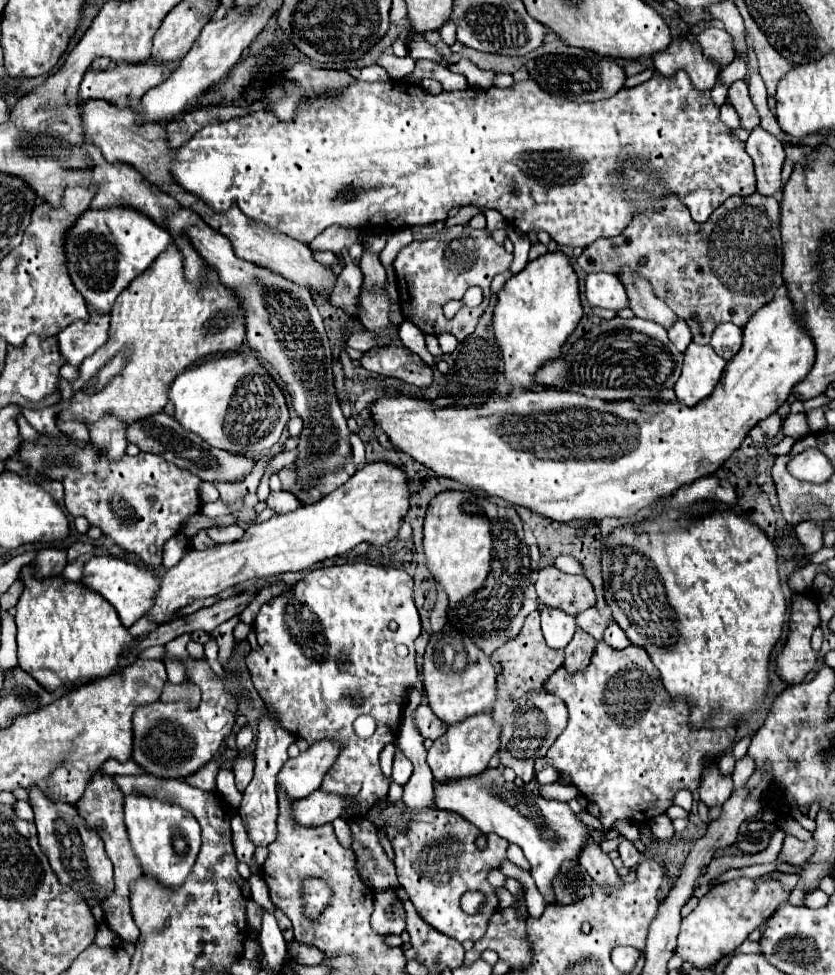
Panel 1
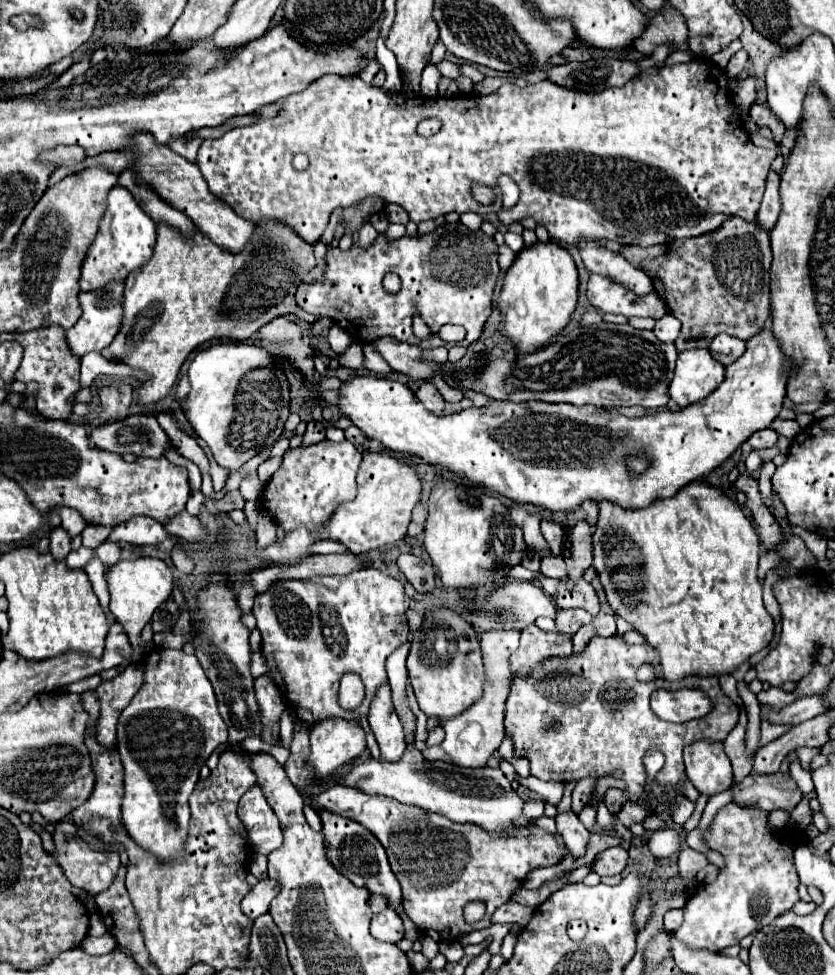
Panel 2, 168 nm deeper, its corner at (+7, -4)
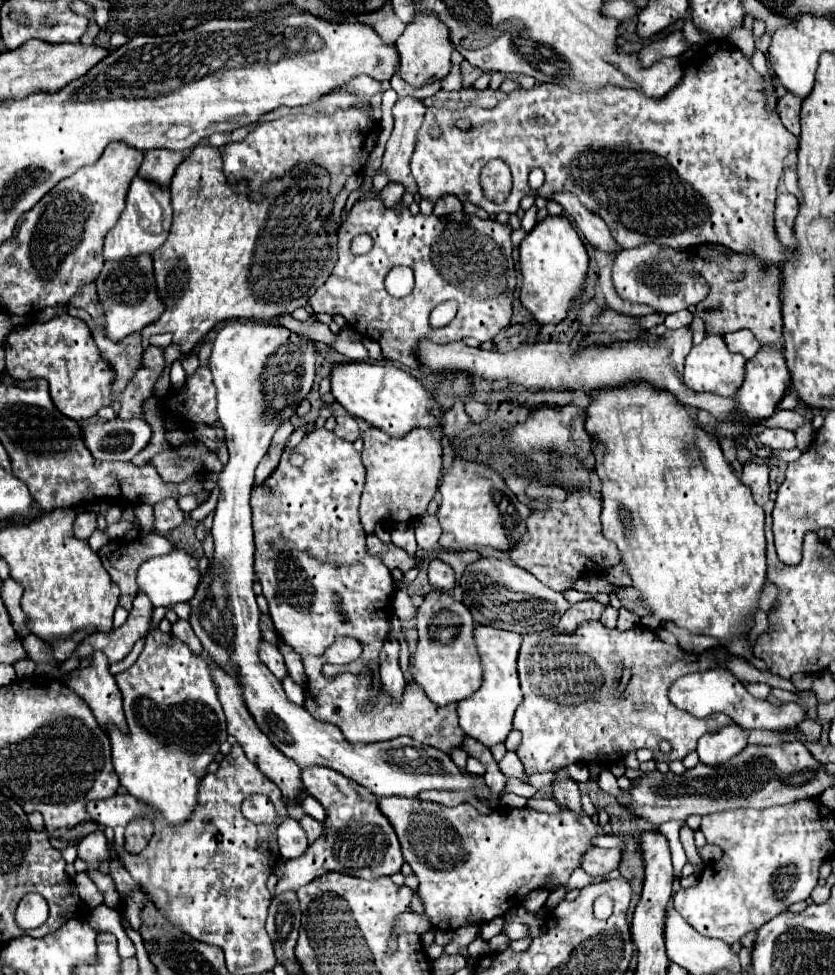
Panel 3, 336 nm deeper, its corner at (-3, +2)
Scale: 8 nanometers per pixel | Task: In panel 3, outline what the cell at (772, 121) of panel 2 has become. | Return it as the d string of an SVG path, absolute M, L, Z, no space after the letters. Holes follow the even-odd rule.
M786 93L784 97L778 99L780 119L792 135L800 135L800 121L798 121L800 119L800 105L802 105L802 99L796 97L794 93Z

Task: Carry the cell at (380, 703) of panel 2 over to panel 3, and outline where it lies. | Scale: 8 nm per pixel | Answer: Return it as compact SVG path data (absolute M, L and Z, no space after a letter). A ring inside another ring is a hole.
M388 637L384 641L384 649L380 651L380 679L382 679L386 693L394 699L402 697L402 691L404 691L404 685L406 685L398 657L400 657L398 641Z

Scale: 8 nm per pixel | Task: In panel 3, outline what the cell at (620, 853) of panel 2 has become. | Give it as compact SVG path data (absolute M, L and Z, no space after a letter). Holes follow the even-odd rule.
M592 847L580 859L580 867L588 875L598 877L598 875L606 875L612 869L616 869L618 863L620 863L620 857L622 857L620 849L600 849L600 847Z

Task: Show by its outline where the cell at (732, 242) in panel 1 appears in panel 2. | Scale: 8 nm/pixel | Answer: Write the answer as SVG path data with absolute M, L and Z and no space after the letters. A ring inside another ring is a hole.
M728 215L716 231L688 239L672 239L666 245L622 245L620 255L634 267L642 269L646 275L656 275L662 281L666 291L666 309L682 323L682 331L674 343L678 351L708 347L710 339L714 339L718 333L728 333L746 341L766 325L766 319L770 315L772 251L770 233L764 231L758 221L744 221L736 215Z

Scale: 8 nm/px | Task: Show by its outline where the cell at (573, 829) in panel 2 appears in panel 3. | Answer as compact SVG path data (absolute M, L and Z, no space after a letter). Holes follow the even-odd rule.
M562 767L562 769L556 771L556 779L552 781L552 793L554 793L558 805L562 805L562 807L566 807L566 809L572 809L572 811L576 811L576 813L582 811L582 807L580 807L580 789L578 789L578 783L568 777L566 767Z

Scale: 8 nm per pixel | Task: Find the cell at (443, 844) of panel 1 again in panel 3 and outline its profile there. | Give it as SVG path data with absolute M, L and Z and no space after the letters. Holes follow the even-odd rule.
M382 797L380 809L388 815L402 845L404 861L410 863L420 879L418 897L424 905L424 915L430 917L434 929L456 931L470 923L488 923L494 917L506 915L516 903L520 905L522 893L536 889L554 891L564 887L572 871L580 865L580 857L588 851L590 839L596 835L596 825L586 813L574 813L560 809L556 815L534 809L492 809L492 813L480 813L474 805L462 803L458 807L444 807L432 801L406 799L406 797Z

